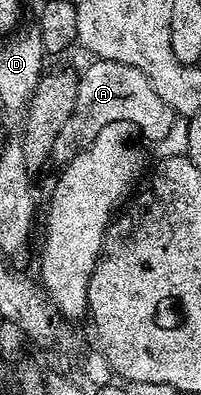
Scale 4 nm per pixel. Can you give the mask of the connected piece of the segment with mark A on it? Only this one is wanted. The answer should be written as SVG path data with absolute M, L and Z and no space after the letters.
M90 61L90 66L80 71L77 80L77 95L75 96L75 108L71 120L59 128L59 136L55 136L55 148L52 161L57 164L70 162L75 155L99 136L107 124L116 122L130 122L141 133L142 139L150 143L157 143L171 132L175 124L173 109L159 98L159 92L151 88L147 76L139 72L131 64L119 64L118 62Z

